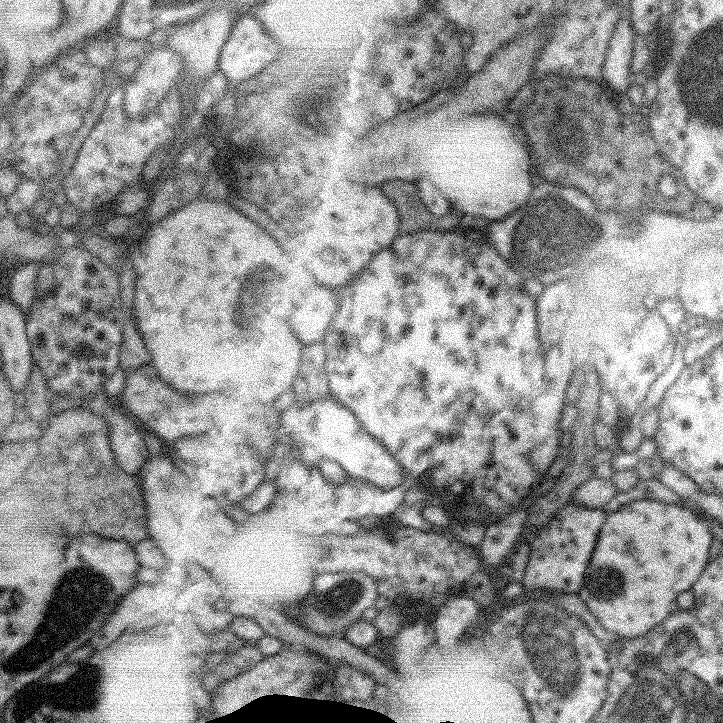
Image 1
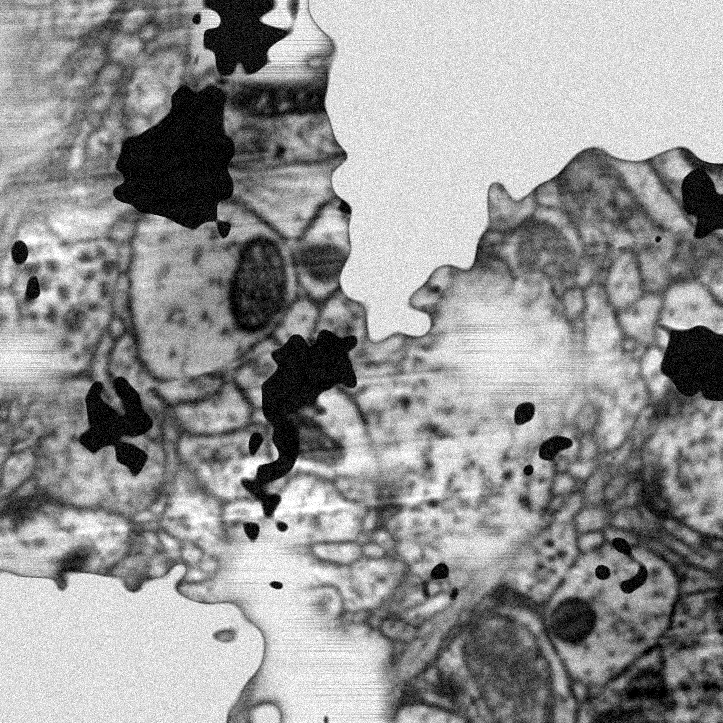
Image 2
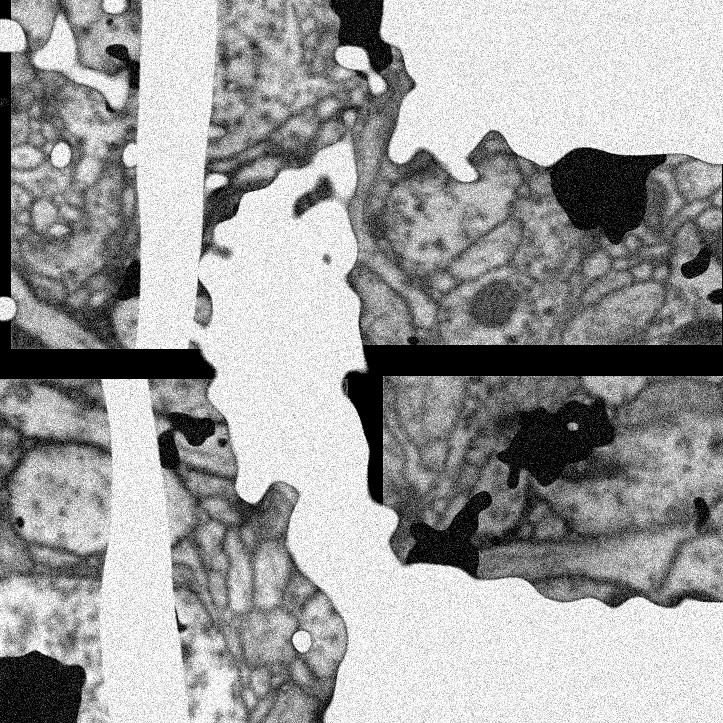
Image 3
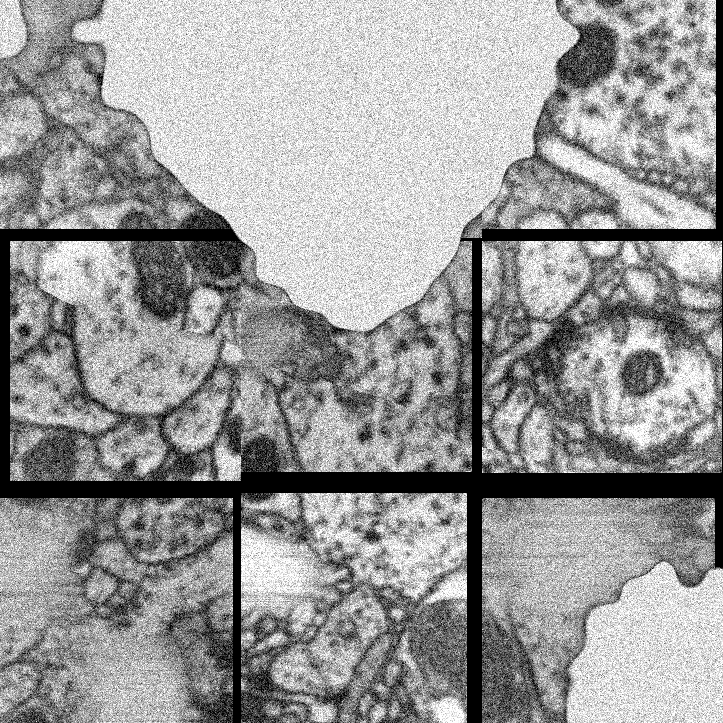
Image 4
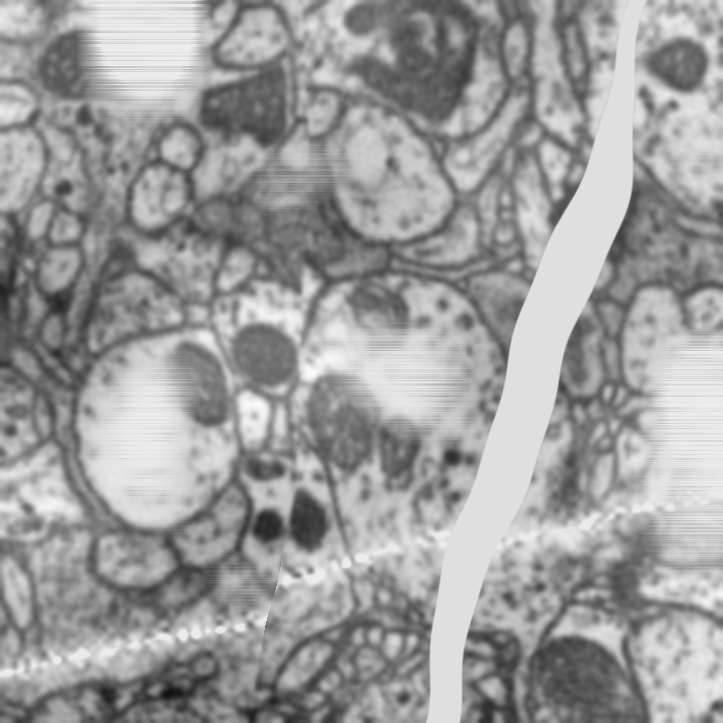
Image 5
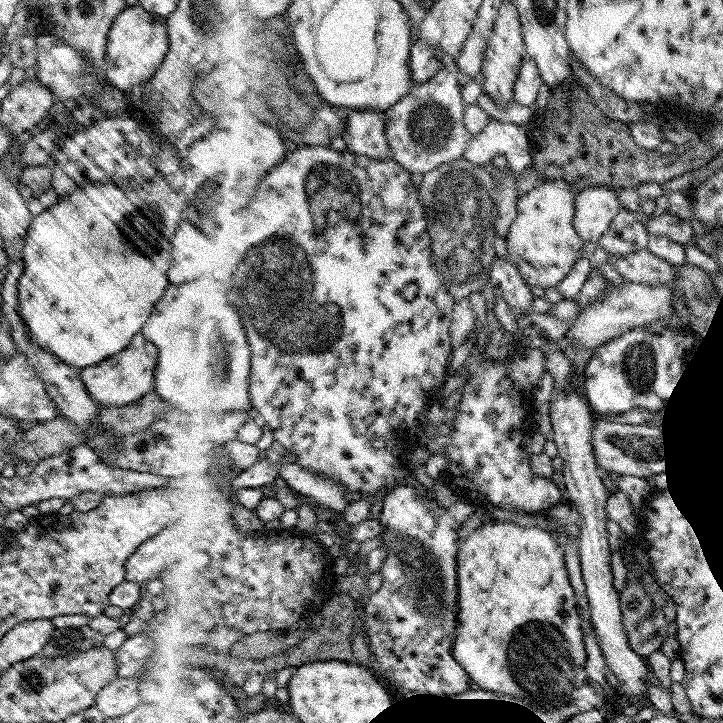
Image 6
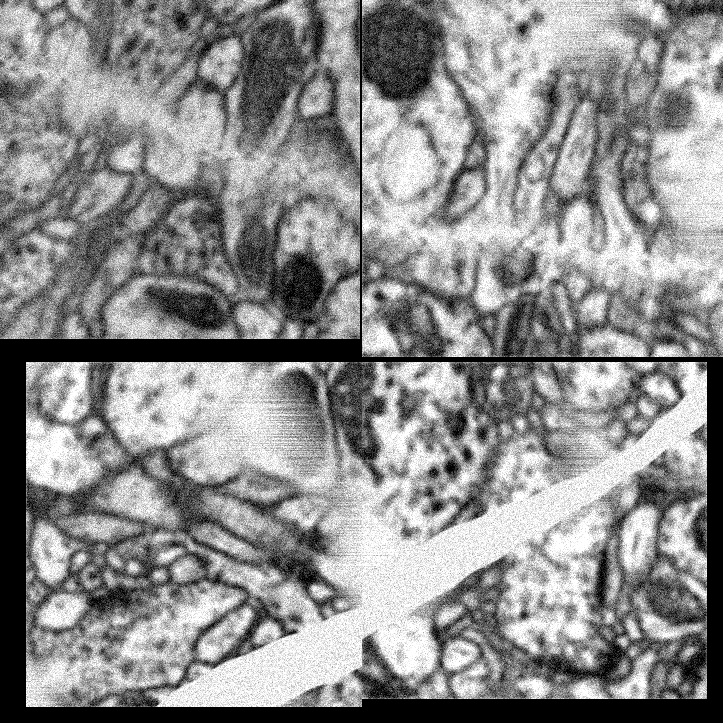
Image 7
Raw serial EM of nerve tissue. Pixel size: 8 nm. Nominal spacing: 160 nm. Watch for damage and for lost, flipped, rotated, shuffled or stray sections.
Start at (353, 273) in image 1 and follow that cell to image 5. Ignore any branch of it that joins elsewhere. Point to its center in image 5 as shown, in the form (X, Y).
(266, 328)

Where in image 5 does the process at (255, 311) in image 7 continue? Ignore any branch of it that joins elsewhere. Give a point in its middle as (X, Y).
(255, 410)

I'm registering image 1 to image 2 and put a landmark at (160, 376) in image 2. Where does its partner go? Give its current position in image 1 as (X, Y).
(169, 400)

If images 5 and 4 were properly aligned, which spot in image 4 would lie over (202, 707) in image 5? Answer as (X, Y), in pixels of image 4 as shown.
(122, 626)

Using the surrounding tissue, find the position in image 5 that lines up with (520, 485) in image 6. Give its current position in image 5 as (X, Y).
(674, 587)

